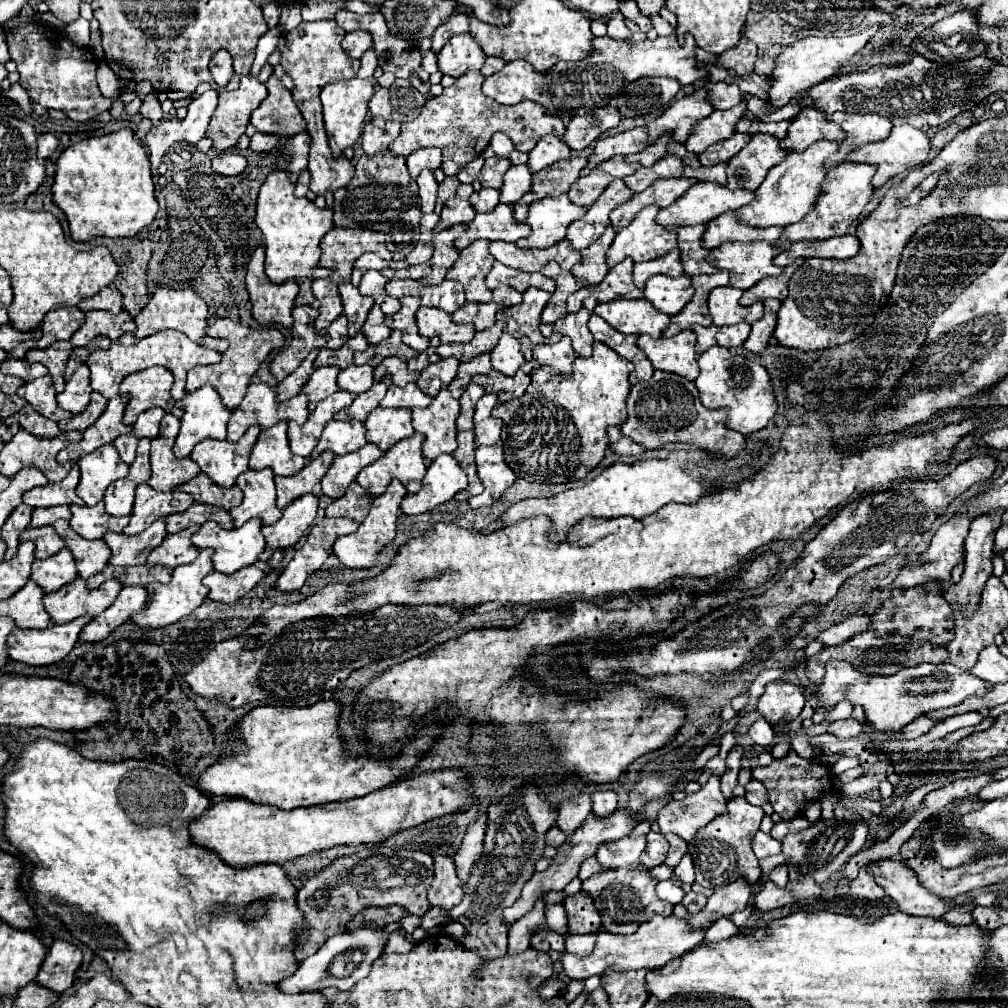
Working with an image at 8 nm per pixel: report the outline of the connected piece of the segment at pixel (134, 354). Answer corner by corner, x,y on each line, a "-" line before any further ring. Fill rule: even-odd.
163,330
157,332
153,336
147,336
143,340
139,340
133,346
123,346
123,344
113,344
109,350
95,350
89,358
87,358
87,366
91,370
91,388
99,394
103,394
105,398
115,398
119,392
119,384
125,376
145,370
149,366
163,366
167,370
171,370
171,374
175,376
175,384
173,384
173,392
171,396
175,400
181,400
185,394
185,374
187,370
201,366
201,364
217,364
221,360
221,354
209,348
203,348
195,342
191,342
187,336
183,336
181,332
175,330

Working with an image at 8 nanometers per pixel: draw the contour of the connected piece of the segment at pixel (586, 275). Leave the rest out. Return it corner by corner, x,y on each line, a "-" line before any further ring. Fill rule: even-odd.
607,226
605,234
581,252
579,276
581,276
589,286
597,286
597,284
605,278
605,274
609,272
609,266
607,266
607,262
605,262
605,254
607,254
613,238
615,238
615,230
613,230
611,226

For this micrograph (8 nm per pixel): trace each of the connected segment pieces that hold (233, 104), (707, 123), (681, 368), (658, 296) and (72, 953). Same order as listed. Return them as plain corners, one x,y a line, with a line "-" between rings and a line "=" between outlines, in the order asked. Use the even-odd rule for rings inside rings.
251,76
241,78
239,90
219,94
219,106
205,134
213,140
215,154
227,152
239,142
239,138
245,134
251,112
265,100
265,96
265,84
=
739,102
737,106
733,106
729,110
715,110
711,116
707,116
707,118
703,118
703,122
699,122
699,128
695,126
695,134
689,134
689,138
683,146
687,148
687,152
701,154
711,144
731,138
735,132
735,124
743,116
745,110
747,110
747,106
743,106
743,102
=
683,330
673,338
651,338
647,334
637,338
637,346
651,360
653,368
673,372
685,376
687,380
695,380
699,376
697,352
695,352
695,334
691,330
=
653,276
647,280
645,286
645,298
663,314
675,316
679,314
685,304
693,298
695,288
691,284
691,278
679,276
679,278
669,278
669,276
=
57,938
50,946
43,966
37,974
37,984
55,992
65,992
73,986
75,970
81,966
83,954
77,946

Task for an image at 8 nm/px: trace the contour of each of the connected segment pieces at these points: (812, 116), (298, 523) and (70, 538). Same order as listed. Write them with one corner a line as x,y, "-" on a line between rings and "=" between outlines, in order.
801,108
801,112
791,120
787,138
781,140
783,150
787,152
803,152
817,140
831,140
841,142
845,138
845,132
825,120
825,112
819,112
815,108
=
305,494
285,508
281,520
277,520
271,526
263,526
261,532
267,540
267,546
265,552
259,556
259,560
269,560
273,552
279,548
285,550
295,546
299,538
305,534
305,530
311,526
311,522
315,520
317,502
319,500
315,494
=
59,520
53,524
55,532
65,540
65,546
71,550
75,564
77,564
77,574
81,578
89,578
93,574
99,574
111,556
109,546
103,540
85,540
79,534
75,534
69,528
67,520

